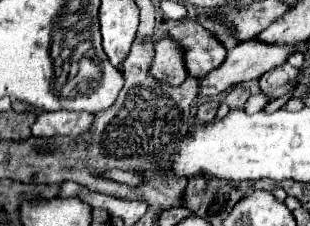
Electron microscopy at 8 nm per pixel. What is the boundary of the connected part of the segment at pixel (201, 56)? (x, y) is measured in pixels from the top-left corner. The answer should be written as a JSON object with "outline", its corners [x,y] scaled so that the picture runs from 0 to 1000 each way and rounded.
{"outline":[[[587,88],[535,142],[587,221],[606,336],[652,345],[677,310],[703,301],[729,257],[729,212],[645,106],[619,88]]]}

